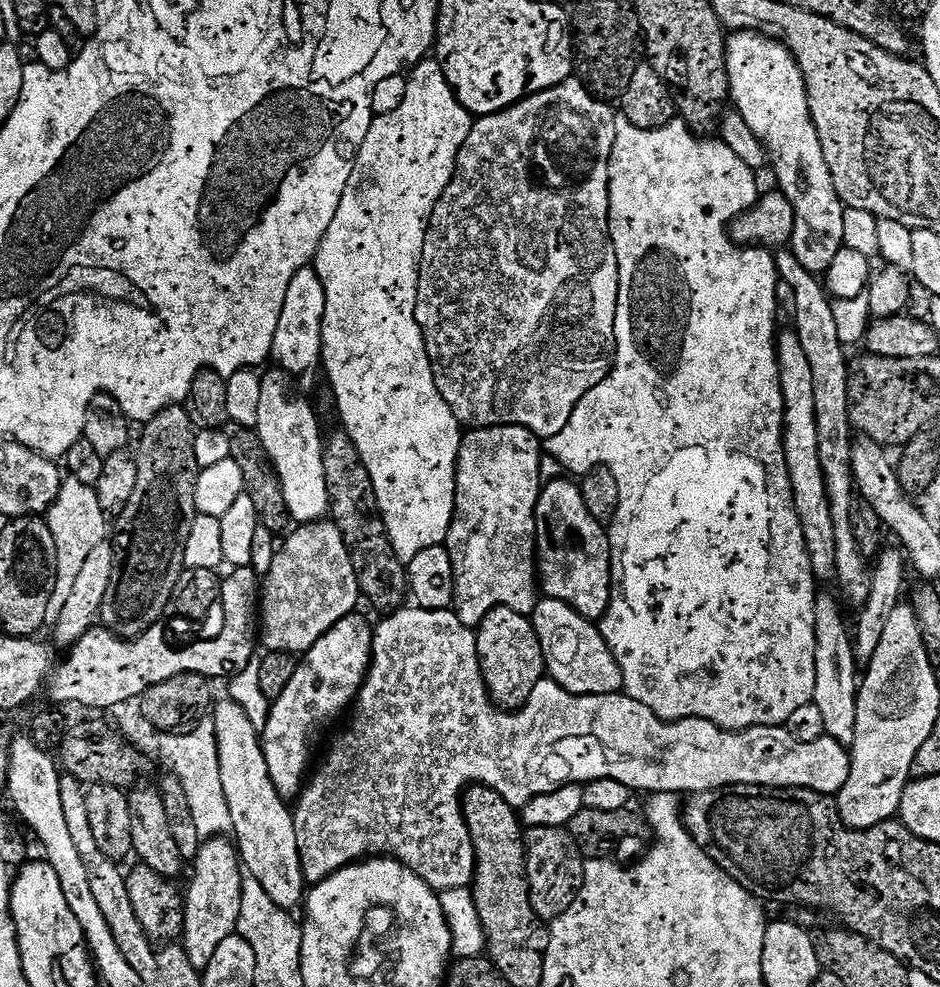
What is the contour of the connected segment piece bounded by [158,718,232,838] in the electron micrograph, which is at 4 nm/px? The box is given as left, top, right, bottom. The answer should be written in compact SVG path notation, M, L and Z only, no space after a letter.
M211 719L197 721L192 728L179 733L165 733L160 738L159 759L168 764L171 773L176 775L186 790L186 798L190 802L190 810L194 813L194 826L198 826L198 834L202 838L224 838L232 832L230 806L226 806L226 790L222 790L222 770L218 762L218 746L216 731Z

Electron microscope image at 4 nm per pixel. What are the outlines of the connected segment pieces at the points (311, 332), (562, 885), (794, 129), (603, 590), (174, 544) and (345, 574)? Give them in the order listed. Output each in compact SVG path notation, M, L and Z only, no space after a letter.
M309 266L294 274L290 290L286 290L286 302L282 302L282 315L278 318L278 330L274 330L274 346L271 359L289 376L308 376L321 367L322 322L326 314L326 292L315 267Z
M538 826L524 832L524 865L528 871L528 893L534 914L545 922L557 920L575 902L586 875L586 857L567 827Z
M736 30L727 37L728 95L731 107L758 134L768 152L770 172L776 175L778 191L794 206L794 234L790 238L790 250L806 270L818 275L826 273L836 254L844 247L844 203L836 197L834 182L822 154L822 142L812 121L808 105L808 91L802 70L792 57L792 51L783 42L761 36L759 32Z
M572 478L543 485L536 503L538 584L549 600L566 602L582 618L604 619L612 601L612 551L605 525L586 510L579 483Z
M180 406L165 408L153 420L147 421L143 428L140 445L134 448L134 459L138 466L138 486L134 486L130 502L126 502L126 506L114 520L114 531L110 536L114 570L98 617L99 623L109 632L125 638L135 638L152 627L161 619L164 608L166 612L171 605L174 586L178 586L178 578L185 570L184 551L187 539L190 538L192 523L198 515L194 502L198 475L194 458L196 432L187 412Z
M331 520L299 525L276 551L274 562L263 575L260 589L260 642L265 651L288 652L298 656L308 652L314 642L333 628L342 618L351 615L361 601L357 572L350 562L349 551L341 531Z

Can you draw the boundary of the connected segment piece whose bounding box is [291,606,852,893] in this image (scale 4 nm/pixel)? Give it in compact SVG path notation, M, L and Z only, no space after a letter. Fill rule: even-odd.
M405 606L395 609L381 620L384 621L380 625L378 623L375 625L372 634L372 662L368 665L364 685L356 693L354 701L356 713L352 716L352 725L329 746L324 761L317 766L316 773L314 773L314 768L311 775L307 777L291 809L294 834L298 838L298 858L302 862L302 874L309 885L321 884L327 876L333 876L338 869L345 868L348 864L355 864L365 858L376 858L383 854L385 857L405 864L414 874L421 876L437 893L469 887L472 875L476 873L476 855L464 821L462 797L466 789L473 784L484 784L488 788L493 788L495 792L502 794L502 798L506 798L510 807L520 810L534 797L553 792L555 788L560 788L564 784L583 785L587 781L596 779L616 779L631 790L637 793L638 791L644 792L643 794L657 792L695 794L709 792L714 788L727 788L730 784L765 784L771 788L809 788L832 798L842 790L850 772L852 758L849 749L827 734L820 736L816 741L804 742L793 739L784 726L729 730L719 728L709 720L699 720L693 716L688 720L665 722L662 718L658 718L658 714L654 714L654 710L642 706L642 702L634 702L634 698L629 696L623 694L575 696L562 686L558 686L558 682L550 678L540 680L534 685L532 693L521 708L501 710L492 703L492 697L488 695L488 688L480 673L480 659L476 656L475 631L467 628L456 617L455 611L446 608Z

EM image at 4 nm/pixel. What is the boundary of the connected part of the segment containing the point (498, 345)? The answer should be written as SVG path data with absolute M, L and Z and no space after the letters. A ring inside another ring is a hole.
M569 78L563 80L558 86L548 88L544 92L533 92L524 97L524 99L513 104L510 108L505 108L503 112L496 112L493 116L479 117L473 123L470 134L466 138L466 142L462 146L462 150L456 159L456 172L452 176L452 181L446 186L446 190L442 194L442 198L434 206L432 217L428 220L428 229L426 230L426 238L424 239L424 258L420 261L420 277L418 278L418 298L416 299L416 317L418 318L418 326L424 335L426 342L426 354L432 363L434 370L434 382L438 386L438 394L442 394L442 398L446 398L446 406L450 406L450 410L454 410L454 418L458 418L458 422L465 429L471 430L474 428L497 428L503 424L513 424L514 426L522 426L526 430L530 430L541 441L549 440L554 434L562 434L562 429L566 426L566 422L570 422L570 414L574 414L574 410L578 406L578 402L582 402L582 398L590 390L594 390L594 386L598 386L598 382L602 382L608 377L608 373L612 370L612 361L616 355L616 332L614 324L604 324L608 322L608 318L602 314L602 308L596 308L596 298L588 298L588 286L586 280L576 280L576 256L574 256L574 244L560 244L558 236L604 236L608 233L608 207L610 206L610 198L608 197L608 178L609 170L608 163L610 162L610 154L614 150L614 138L616 137L616 122L618 119L617 113L612 113L613 105L605 102L603 99L597 98L590 91L587 84L579 78ZM576 300L584 310L580 314L578 322L582 322L582 326L586 326L586 330L582 330L580 336L576 336ZM590 334L596 334L596 342L590 340Z

